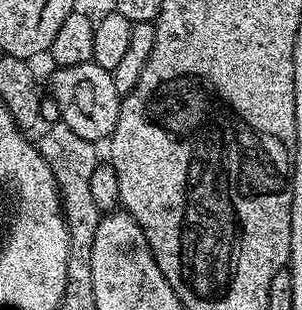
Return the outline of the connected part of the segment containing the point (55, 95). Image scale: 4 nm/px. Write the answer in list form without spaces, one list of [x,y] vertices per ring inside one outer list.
[[[96,63],[55,67],[50,76],[49,95],[56,102],[60,120],[68,124],[73,133],[93,142],[105,141],[116,130],[116,122],[122,105],[113,72]]]

